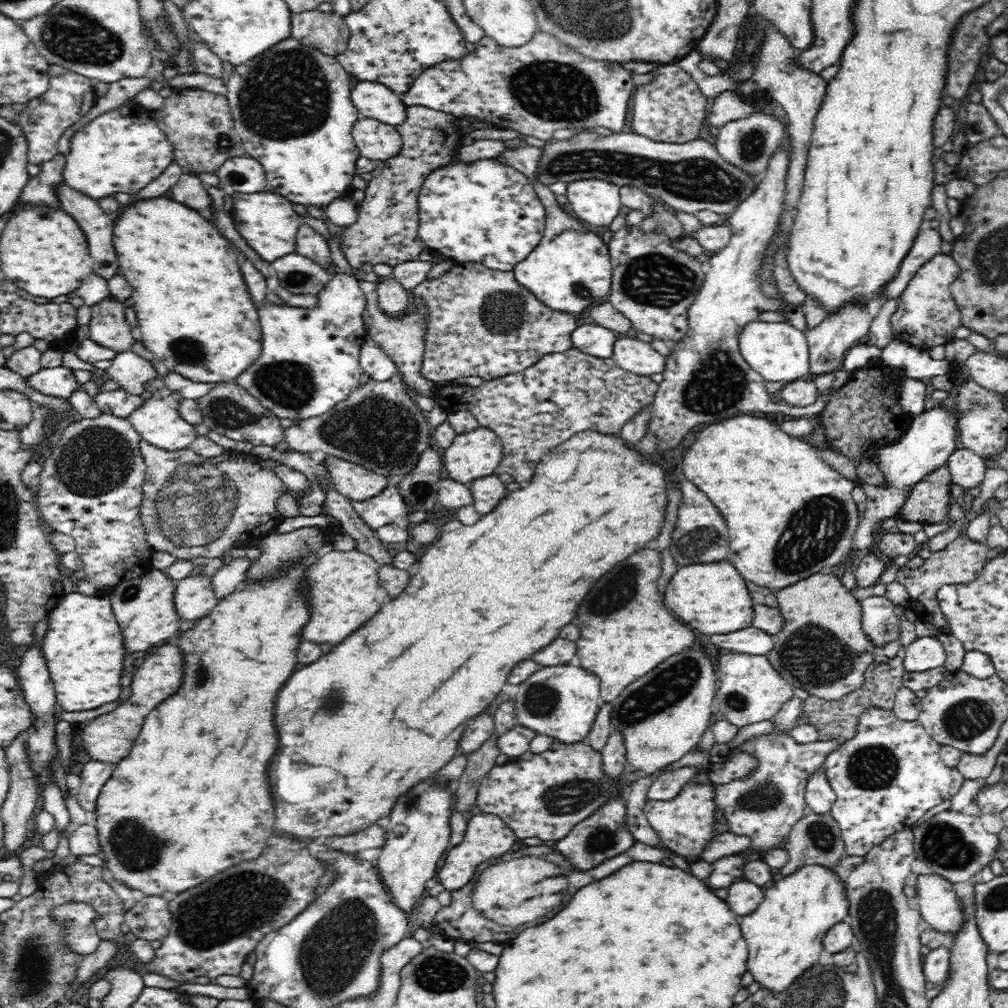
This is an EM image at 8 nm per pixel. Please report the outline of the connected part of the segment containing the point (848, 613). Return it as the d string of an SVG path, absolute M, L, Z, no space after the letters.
M824 571L775 591L775 598L784 619L784 626L774 635L775 645L768 652L768 661L780 676L794 689L802 688L809 696L824 700L838 700L858 690L864 684L866 672L879 658L879 653L862 628L863 612L860 601L842 585L842 581L829 571Z

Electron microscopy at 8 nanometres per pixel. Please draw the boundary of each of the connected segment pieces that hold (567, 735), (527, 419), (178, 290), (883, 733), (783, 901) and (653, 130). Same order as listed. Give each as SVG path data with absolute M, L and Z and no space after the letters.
M574 666L544 667L518 685L515 694L516 724L536 734L546 734L560 743L571 745L582 742L590 732L602 703L600 679L592 673Z
M572 347L564 352L544 355L536 364L533 364L531 367L526 368L526 370L523 370L522 372L500 376L492 380L486 380L477 387L472 387L454 381L436 383L436 390L434 390L432 398L435 404L442 407L447 414L458 411L471 412L472 415L476 417L480 427L493 430L500 437L503 444L503 457L500 461L499 467L495 470L496 474L510 474L515 477L515 482L525 485L531 481L538 463L543 459L543 456L546 455L547 452L555 450L556 447L559 447L560 444L566 442L568 439L575 437L579 434L579 432L596 431L596 433L600 433L602 435L620 435L622 427L629 420L632 420L632 418L638 415L639 412L643 411L646 407L652 406L658 385L659 384L652 381L649 376L640 376L620 368L613 361L613 359L596 358L595 356L584 354L584 352L580 352L577 348Z
M148 198L128 206L114 224L114 248L122 276L132 286L142 342L160 366L194 382L220 383L242 374L260 356L262 331L254 302L238 268L238 256L232 244L202 218L196 210L170 198Z
M870 707L867 711L864 711L859 716L859 723L857 726L857 733L847 741L843 741L838 747L838 750L828 755L825 760L824 771L830 787L836 793L836 801L832 806L830 815L834 817L834 820L840 825L842 831L842 838L845 844L846 856L866 856L872 848L882 844L889 836L895 835L897 832L912 829L915 822L918 822L926 812L934 807L938 807L943 802L952 800L953 796L960 790L965 778L964 775L957 769L957 767L950 768L947 764L944 764L940 758L941 744L935 742L935 740L926 732L926 729L921 725L919 721L904 721L900 720L893 710L878 709L878 707Z
M806 865L794 874L777 876L773 887L764 890L764 898L758 908L740 918L742 934L748 942L749 957L746 962L747 971L752 974L758 988L768 989L779 995L804 974L815 967L821 958L823 938L835 924L842 922L848 915L848 899L840 878L834 871L820 865Z
M678 63L670 66L659 65L656 74L658 76L654 84L636 88L633 92L632 113L629 120L632 132L663 143L682 144L700 139L704 126L708 126L710 102L707 96Z

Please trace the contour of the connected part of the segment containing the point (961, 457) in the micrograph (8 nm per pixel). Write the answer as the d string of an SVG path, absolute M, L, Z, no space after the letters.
M956 449L947 462L952 482L965 489L974 488L983 481L988 468L985 458L968 449Z

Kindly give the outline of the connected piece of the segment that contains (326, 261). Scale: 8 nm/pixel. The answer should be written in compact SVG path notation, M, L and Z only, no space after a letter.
M302 223L296 235L295 252L319 264L330 276L338 273L338 267L333 263L326 239L312 227Z

